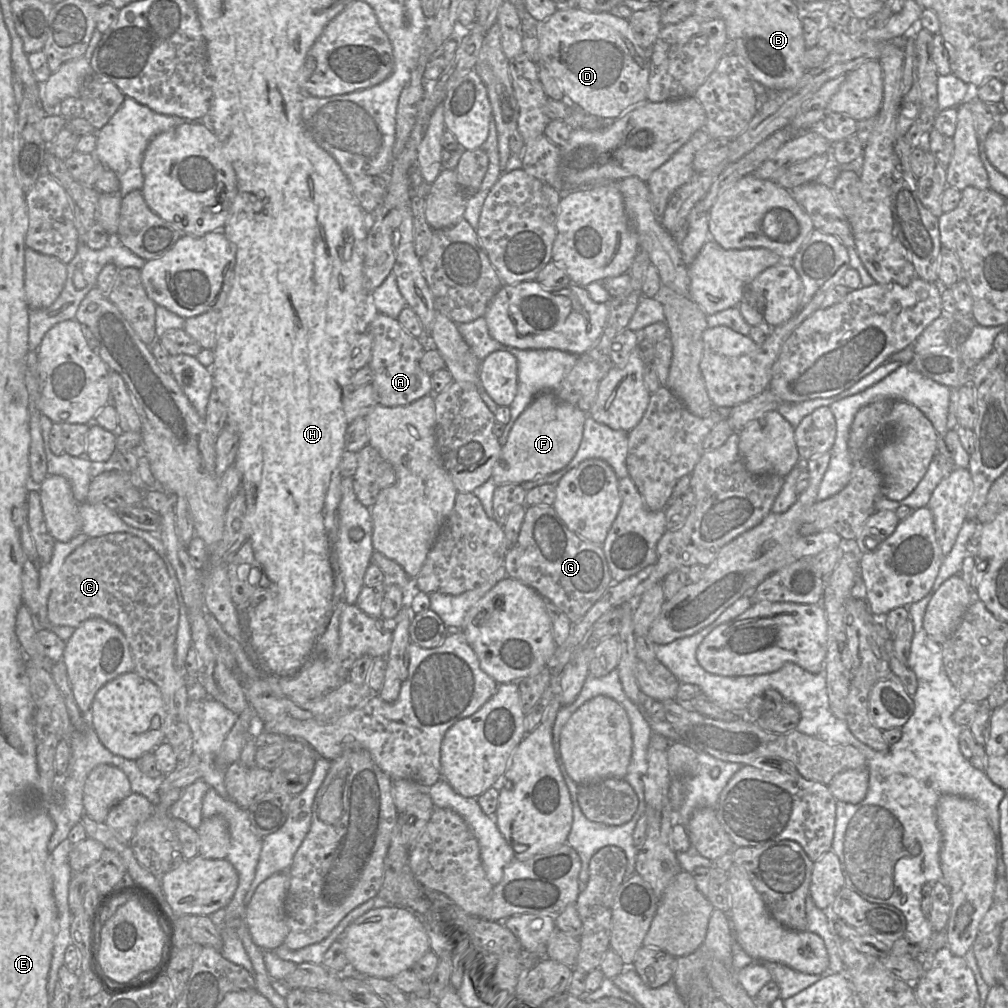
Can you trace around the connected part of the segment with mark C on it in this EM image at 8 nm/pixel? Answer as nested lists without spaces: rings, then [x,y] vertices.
[[[112,533],[102,537],[91,538],[88,541],[84,542],[82,545],[80,545],[78,548],[76,548],[66,558],[60,571],[53,579],[51,593],[49,595],[47,603],[47,621],[52,626],[69,626],[76,629],[82,622],[93,617],[103,618],[104,620],[116,625],[126,636],[133,655],[133,671],[135,671],[141,677],[148,679],[154,684],[156,684],[162,693],[166,709],[165,743],[169,744],[173,748],[177,756],[178,763],[188,763],[190,757],[193,754],[193,736],[191,728],[187,721],[187,705],[191,700],[188,694],[188,690],[189,686],[194,683],[194,680],[189,679],[187,671],[184,667],[178,667],[176,665],[176,637],[180,619],[180,606],[176,590],[175,574],[171,566],[167,562],[166,556],[161,556],[160,554],[158,554],[144,540],[126,533]]]

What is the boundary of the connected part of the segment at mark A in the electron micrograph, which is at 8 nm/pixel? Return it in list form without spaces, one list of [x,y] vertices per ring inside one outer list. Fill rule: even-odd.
[[[383,313],[377,314],[369,324],[367,332],[373,339],[369,363],[378,404],[386,407],[407,405],[432,393],[431,374],[425,372],[419,365],[425,351],[434,348],[428,334],[415,337],[400,324],[397,318]]]

